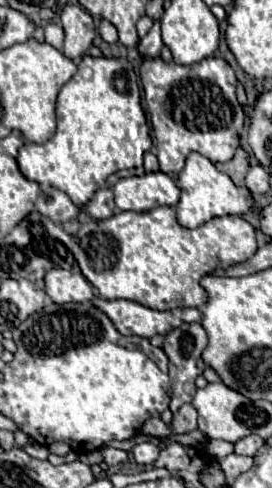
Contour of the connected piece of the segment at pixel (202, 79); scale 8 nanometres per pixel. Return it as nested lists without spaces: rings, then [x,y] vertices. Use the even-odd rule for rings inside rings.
[[[161,57],[145,59],[141,65],[141,83],[163,173],[179,173],[191,151],[205,155],[213,163],[233,159],[245,125],[245,113],[235,95],[235,73],[225,59],[207,57],[197,65],[165,63]]]

